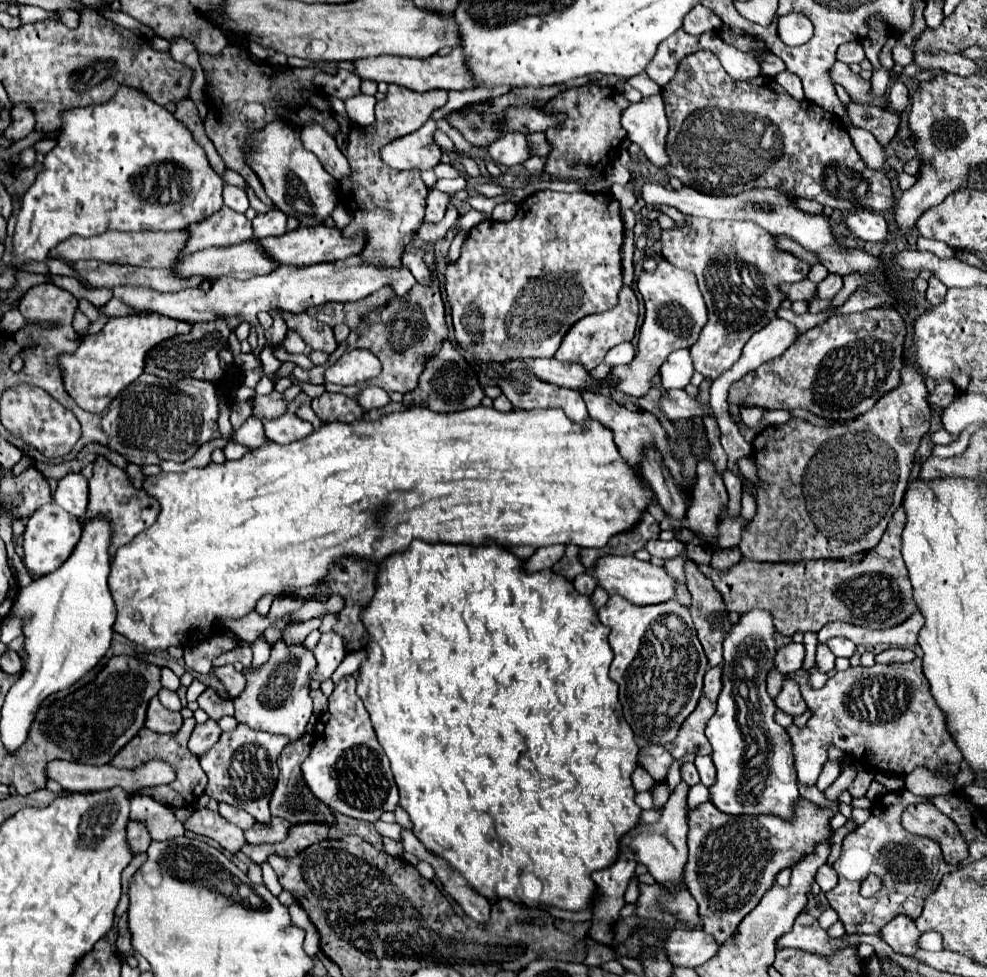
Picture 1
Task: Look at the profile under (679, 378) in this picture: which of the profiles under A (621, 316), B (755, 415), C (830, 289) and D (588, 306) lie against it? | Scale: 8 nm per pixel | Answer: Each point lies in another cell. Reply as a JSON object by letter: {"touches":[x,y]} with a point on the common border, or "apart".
{"A":"apart","B":"apart","C":"apart","D":"apart"}

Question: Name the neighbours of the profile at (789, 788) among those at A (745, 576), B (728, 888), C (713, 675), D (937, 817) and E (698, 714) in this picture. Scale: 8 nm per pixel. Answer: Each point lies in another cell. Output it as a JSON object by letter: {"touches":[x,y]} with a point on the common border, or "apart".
{"A":{"touches":[769,612]},"B":{"touches":[758,814]},"C":{"touches":[721,684]},"D":"apart","E":{"touches":[705,733]}}

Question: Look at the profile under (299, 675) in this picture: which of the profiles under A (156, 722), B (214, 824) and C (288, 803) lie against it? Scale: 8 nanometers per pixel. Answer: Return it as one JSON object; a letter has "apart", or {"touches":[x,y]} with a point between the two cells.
{"A":"apart","B":"apart","C":{"touches":[297,738]}}

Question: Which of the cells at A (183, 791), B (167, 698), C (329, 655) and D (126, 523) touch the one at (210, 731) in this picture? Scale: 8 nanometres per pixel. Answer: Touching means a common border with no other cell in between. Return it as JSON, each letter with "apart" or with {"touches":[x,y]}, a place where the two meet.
{"A":{"touches":[187,743]},"B":"apart","C":"apart","D":"apart"}

